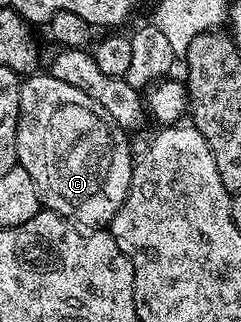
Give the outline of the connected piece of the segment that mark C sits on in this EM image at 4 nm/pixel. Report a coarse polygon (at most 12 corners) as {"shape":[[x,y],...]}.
{"shape":[[20,85],[16,158],[41,204],[104,229],[134,151],[92,97]]}

